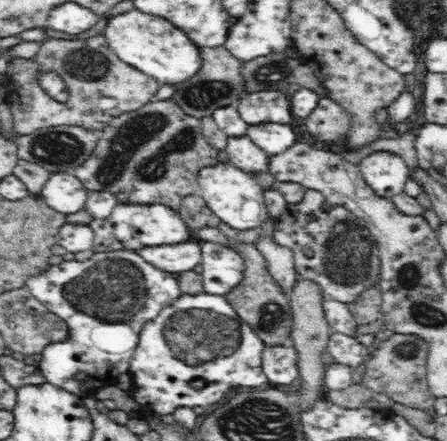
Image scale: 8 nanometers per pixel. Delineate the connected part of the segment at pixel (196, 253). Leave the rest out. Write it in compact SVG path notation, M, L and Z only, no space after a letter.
M182 243L182 245L162 245L157 248L144 248L134 251L138 256L146 257L146 262L168 273L182 273L194 269L202 261L202 245L198 243Z

